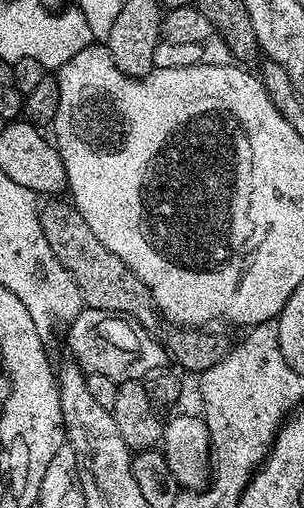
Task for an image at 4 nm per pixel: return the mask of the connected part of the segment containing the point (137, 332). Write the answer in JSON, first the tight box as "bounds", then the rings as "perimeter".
{"bounds":[66,308,169,382],"perimeter":[[[84,308],[77,317],[71,319],[66,330],[67,350],[75,357],[72,358],[74,365],[87,374],[101,372],[101,376],[109,376],[114,382],[129,382],[142,380],[148,374],[164,369],[169,362],[169,355],[160,339],[158,342],[142,326],[136,326],[117,314]]]}

